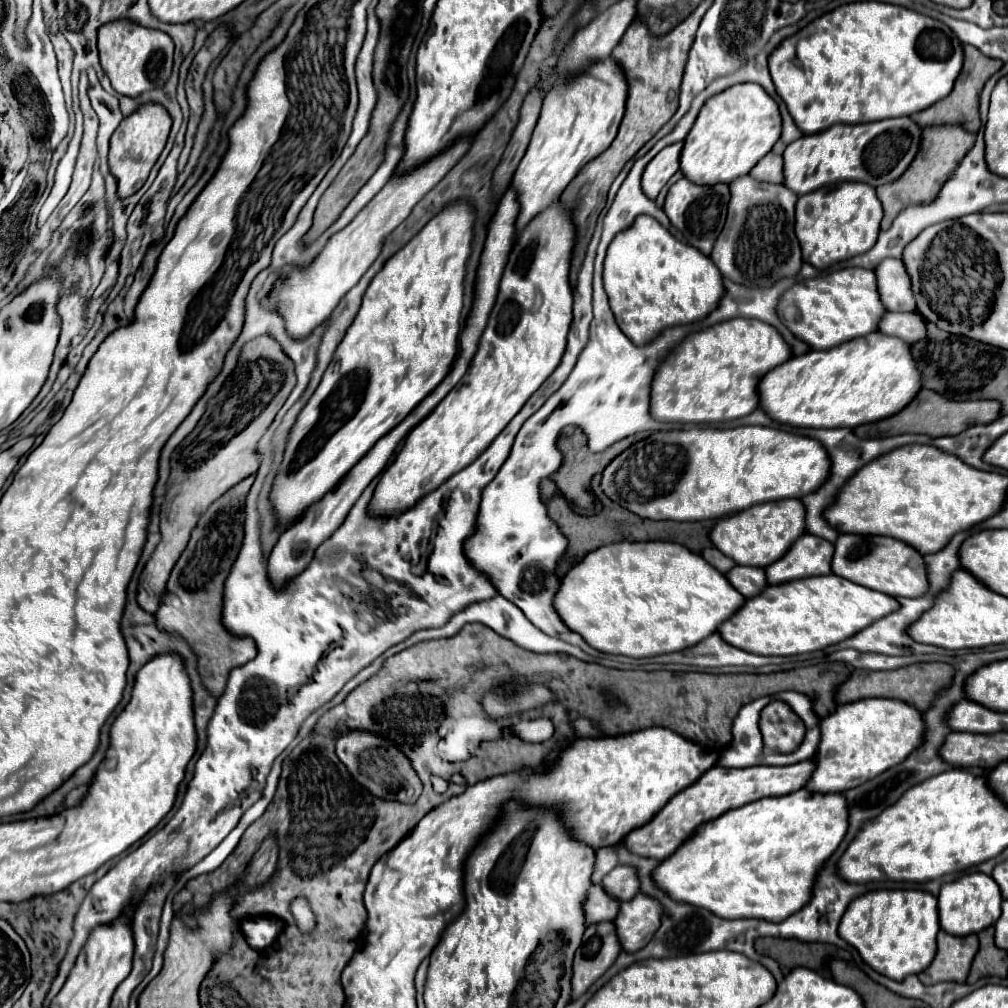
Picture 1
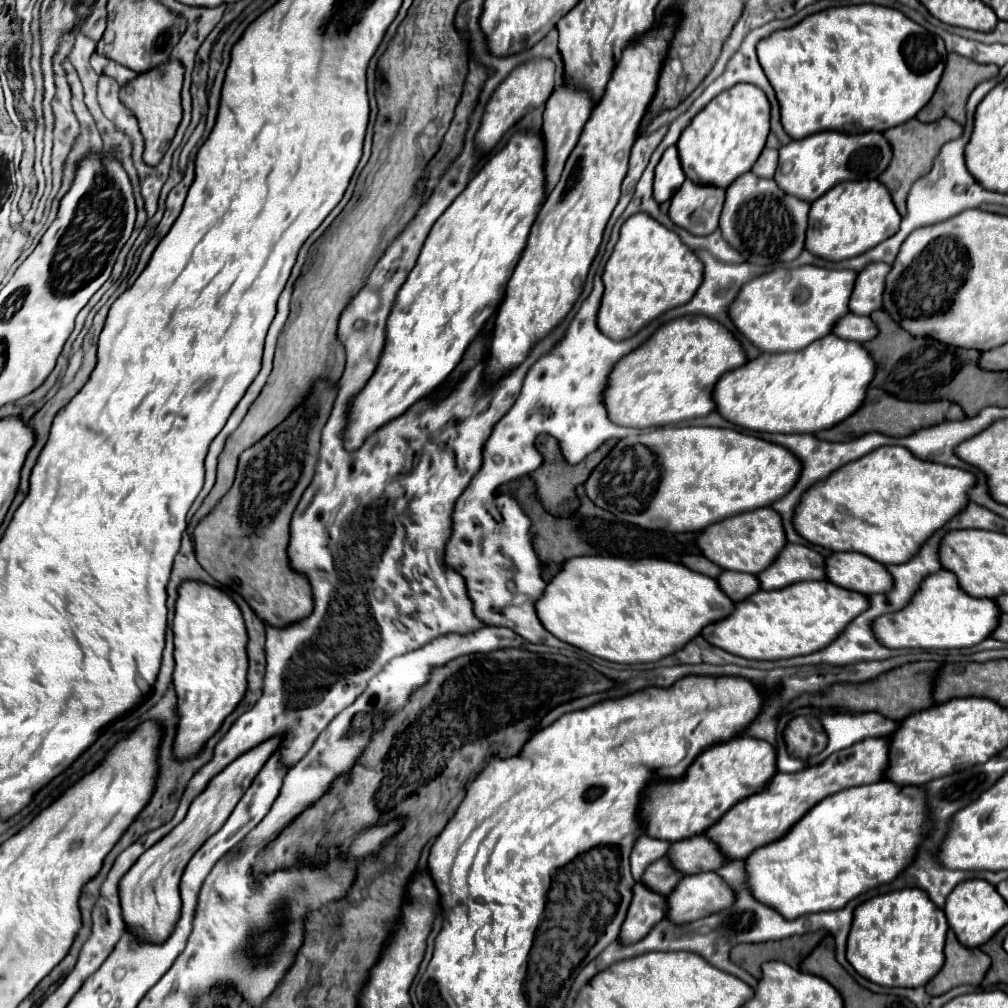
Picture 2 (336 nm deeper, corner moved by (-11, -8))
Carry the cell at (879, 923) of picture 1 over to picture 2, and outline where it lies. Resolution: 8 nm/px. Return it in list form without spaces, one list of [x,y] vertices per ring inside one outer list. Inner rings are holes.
[[[898,889],[876,895],[854,909],[846,959],[864,979],[882,987],[926,985],[944,965],[944,939],[948,923],[922,889]]]

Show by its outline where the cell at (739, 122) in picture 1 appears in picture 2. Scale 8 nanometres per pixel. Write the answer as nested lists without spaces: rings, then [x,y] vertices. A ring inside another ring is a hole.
[[[742,83],[722,91],[680,135],[676,143],[682,169],[690,181],[726,189],[736,177],[744,175],[760,157],[770,133],[770,103],[756,85]]]

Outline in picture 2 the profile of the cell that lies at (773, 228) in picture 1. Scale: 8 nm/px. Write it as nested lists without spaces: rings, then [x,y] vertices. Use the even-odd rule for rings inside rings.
[[[744,173],[726,189],[726,203],[720,215],[722,237],[732,245],[748,263],[776,265],[798,259],[804,251],[810,203],[784,193],[774,179]]]

